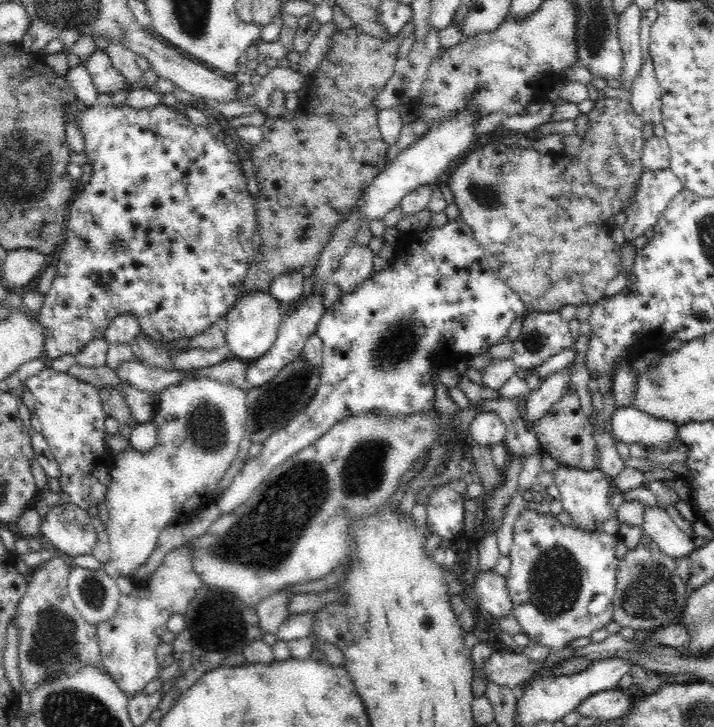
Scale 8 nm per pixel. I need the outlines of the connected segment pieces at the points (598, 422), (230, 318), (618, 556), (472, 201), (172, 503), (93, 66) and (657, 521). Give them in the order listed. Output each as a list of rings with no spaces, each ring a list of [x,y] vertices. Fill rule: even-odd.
[[[593,410],[592,418],[589,420],[590,427],[593,428],[593,438],[597,445],[596,468],[603,472],[611,481],[618,477],[618,474],[625,468],[620,454],[614,444],[614,438],[605,432],[602,420],[602,412]],[[598,428],[598,430],[594,430]]]
[[[269,288],[256,290],[256,292],[250,290],[248,294],[240,295],[222,322],[229,352],[247,364],[266,354],[277,337],[277,328],[282,320],[283,309],[279,302],[272,298]]]
[[[527,509],[518,516],[518,520],[516,520],[516,523],[514,524],[512,537],[513,542],[509,552],[512,566],[510,568],[510,573],[505,576],[508,592],[512,599],[511,614],[517,619],[522,627],[523,633],[528,636],[530,641],[552,648],[554,651],[558,651],[568,647],[572,640],[576,640],[576,638],[588,638],[592,632],[596,632],[596,630],[600,630],[601,628],[604,628],[606,624],[612,622],[612,612],[614,612],[612,604],[608,606],[605,612],[600,612],[600,614],[590,613],[590,610],[588,610],[588,604],[590,604],[590,600],[594,600],[594,598],[596,598],[596,596],[600,596],[600,594],[604,594],[604,596],[608,596],[610,599],[613,598],[614,592],[616,592],[617,571],[620,567],[620,560],[624,560],[624,556],[626,556],[627,552],[627,546],[624,541],[620,540],[618,536],[605,533],[604,530],[588,534],[587,532],[582,532],[573,526],[562,526],[562,524],[558,521],[558,518],[552,516],[550,512],[548,514],[538,514],[535,510]]]
[[[600,98],[595,102],[594,109],[588,114],[588,126],[583,136],[583,145],[578,157],[568,157],[566,154],[541,154],[535,149],[522,149],[520,147],[508,147],[499,142],[472,148],[465,156],[464,161],[456,166],[456,169],[449,175],[446,184],[451,190],[454,202],[460,210],[460,219],[464,221],[475,233],[475,240],[485,250],[487,259],[491,264],[492,270],[502,282],[505,282],[525,304],[528,312],[559,312],[562,306],[580,306],[580,304],[596,304],[604,298],[604,290],[608,282],[618,276],[621,270],[620,250],[622,245],[616,244],[611,238],[613,228],[616,227],[614,216],[622,212],[634,198],[638,180],[642,176],[644,166],[641,161],[642,146],[642,127],[645,122],[636,114],[630,102],[622,98]]]
[[[204,376],[184,378],[159,394],[154,418],[159,429],[156,446],[150,452],[138,452],[129,448],[112,457],[111,483],[105,500],[109,513],[106,529],[111,556],[110,560],[102,563],[102,571],[115,579],[122,575],[133,580],[134,572],[146,564],[146,559],[156,548],[159,533],[168,525],[178,522],[177,519],[172,520],[172,514],[176,512],[180,516],[186,516],[206,504],[206,496],[214,494],[214,488],[235,462],[240,444],[246,437],[246,396],[246,392],[232,384]]]
[[[97,46],[84,65],[91,74],[96,91],[102,96],[112,97],[116,92],[128,86],[126,77],[112,66],[112,61],[106,51]]]
[[[645,506],[642,530],[660,547],[660,550],[675,561],[694,552],[694,541],[675,523],[666,510]]]

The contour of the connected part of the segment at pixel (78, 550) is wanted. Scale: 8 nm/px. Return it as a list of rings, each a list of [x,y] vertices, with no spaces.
[[[70,503],[49,508],[46,516],[41,518],[39,535],[47,547],[70,559],[78,554],[91,554],[98,542],[96,528],[87,510]]]

